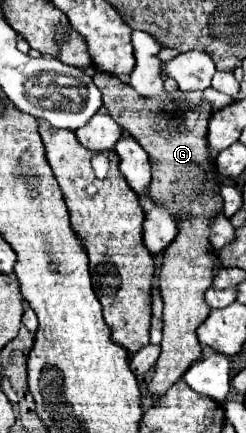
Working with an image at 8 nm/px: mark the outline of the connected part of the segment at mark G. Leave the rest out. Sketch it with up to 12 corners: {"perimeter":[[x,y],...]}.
{"perimeter":[[97,72],[107,114],[149,152],[163,252],[149,398],[199,360],[221,196],[201,92],[143,98]]}

